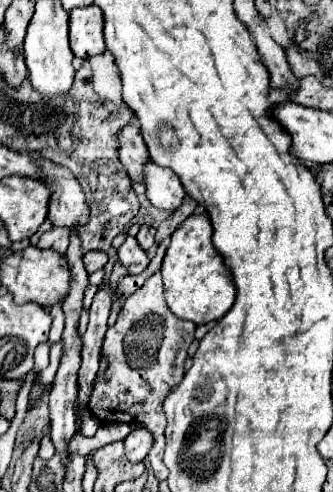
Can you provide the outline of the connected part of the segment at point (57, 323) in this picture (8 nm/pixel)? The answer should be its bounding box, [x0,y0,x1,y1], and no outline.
[50,305,64,341]

